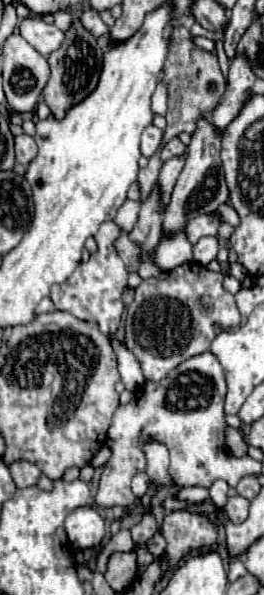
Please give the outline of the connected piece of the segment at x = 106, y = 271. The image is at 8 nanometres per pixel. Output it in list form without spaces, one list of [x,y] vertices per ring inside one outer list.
[[[112,220],[104,222],[104,226],[100,226],[98,234],[94,236],[98,242],[98,252],[92,254],[88,262],[82,262],[66,282],[52,286],[52,292],[50,292],[50,298],[56,310],[68,312],[78,320],[96,322],[100,326],[100,332],[108,336],[114,334],[120,326],[122,312],[124,312],[124,304],[120,296],[126,288],[126,278],[128,278],[128,270],[124,270],[124,262],[120,262],[120,256],[116,254],[116,248],[114,248],[118,234],[120,234],[120,228]]]

